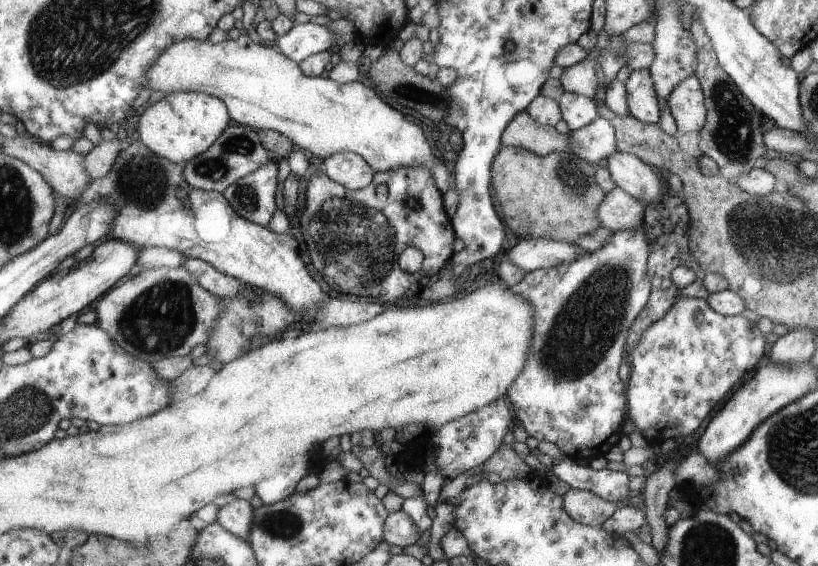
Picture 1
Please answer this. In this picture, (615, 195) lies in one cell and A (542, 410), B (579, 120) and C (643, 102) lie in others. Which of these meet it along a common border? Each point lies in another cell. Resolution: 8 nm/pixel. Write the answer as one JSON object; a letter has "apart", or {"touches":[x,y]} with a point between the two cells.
{"A":{"touches":[626,227]},"B":"apart","C":"apart"}

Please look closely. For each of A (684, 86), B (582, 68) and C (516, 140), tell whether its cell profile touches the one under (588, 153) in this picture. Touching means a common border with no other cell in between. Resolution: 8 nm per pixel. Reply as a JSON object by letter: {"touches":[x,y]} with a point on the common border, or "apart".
{"A":"apart","B":"apart","C":{"touches":[567,142]}}

